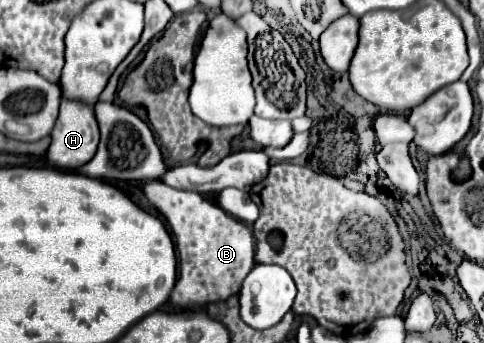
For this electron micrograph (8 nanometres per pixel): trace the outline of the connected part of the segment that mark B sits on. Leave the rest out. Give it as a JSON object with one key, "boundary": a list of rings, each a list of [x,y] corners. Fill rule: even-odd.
{"boundary":[[[148,181],[144,185],[144,193],[150,203],[166,217],[176,237],[180,277],[170,295],[170,301],[182,309],[198,309],[212,301],[236,295],[246,273],[254,267],[252,231],[200,193],[180,191],[160,181]]]}

